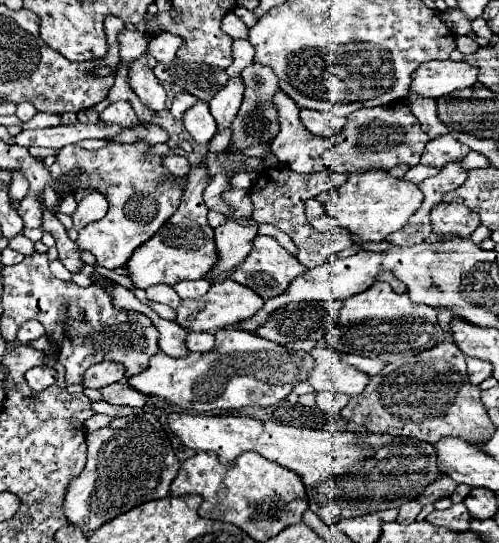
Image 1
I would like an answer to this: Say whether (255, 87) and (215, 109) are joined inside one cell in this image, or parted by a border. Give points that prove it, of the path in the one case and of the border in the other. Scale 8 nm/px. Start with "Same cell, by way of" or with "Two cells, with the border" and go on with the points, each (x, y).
Two cells, with the border (231, 129), (232, 123), (238, 116), (243, 103), (245, 85), (243, 80), (241, 80), (241, 76)

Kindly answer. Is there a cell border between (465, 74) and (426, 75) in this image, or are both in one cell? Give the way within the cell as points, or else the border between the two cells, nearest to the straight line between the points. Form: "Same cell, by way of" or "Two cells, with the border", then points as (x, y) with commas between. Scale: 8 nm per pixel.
Same cell, by way of (425, 80)

